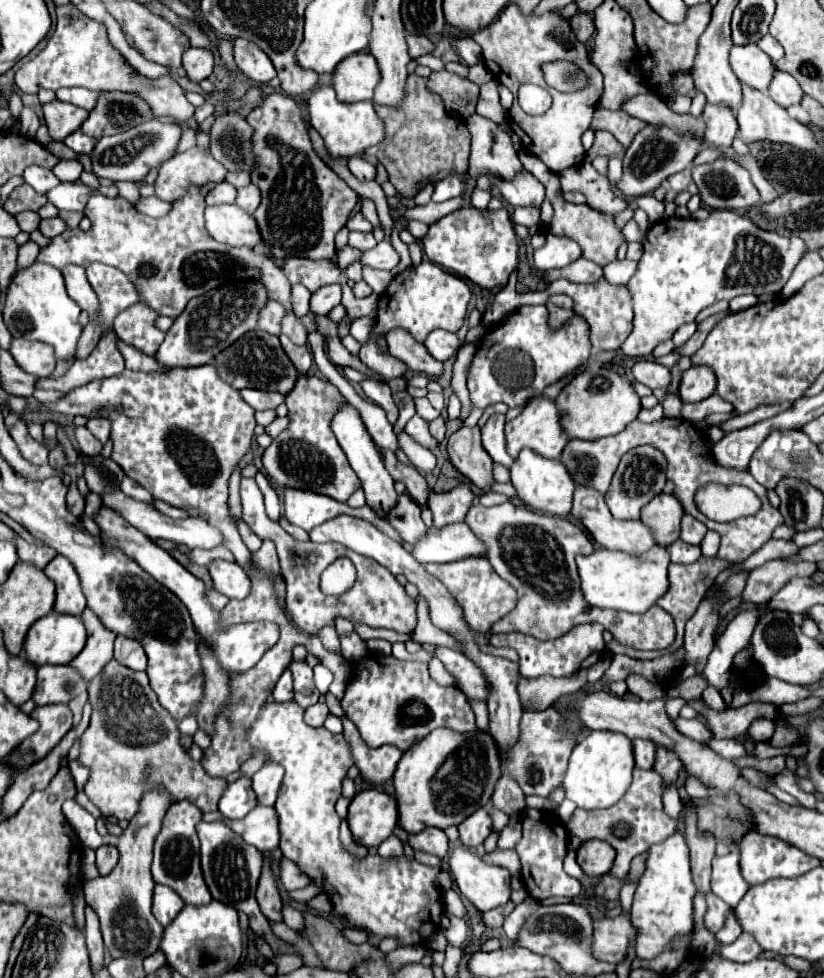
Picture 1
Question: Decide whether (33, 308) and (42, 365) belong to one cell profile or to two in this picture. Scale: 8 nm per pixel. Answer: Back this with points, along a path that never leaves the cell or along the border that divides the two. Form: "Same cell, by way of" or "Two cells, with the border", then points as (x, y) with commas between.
Two cells, with the border (12, 339), (21, 337), (25, 340), (39, 341), (50, 344), (52, 346), (52, 349), (54, 349), (56, 359), (59, 362)

